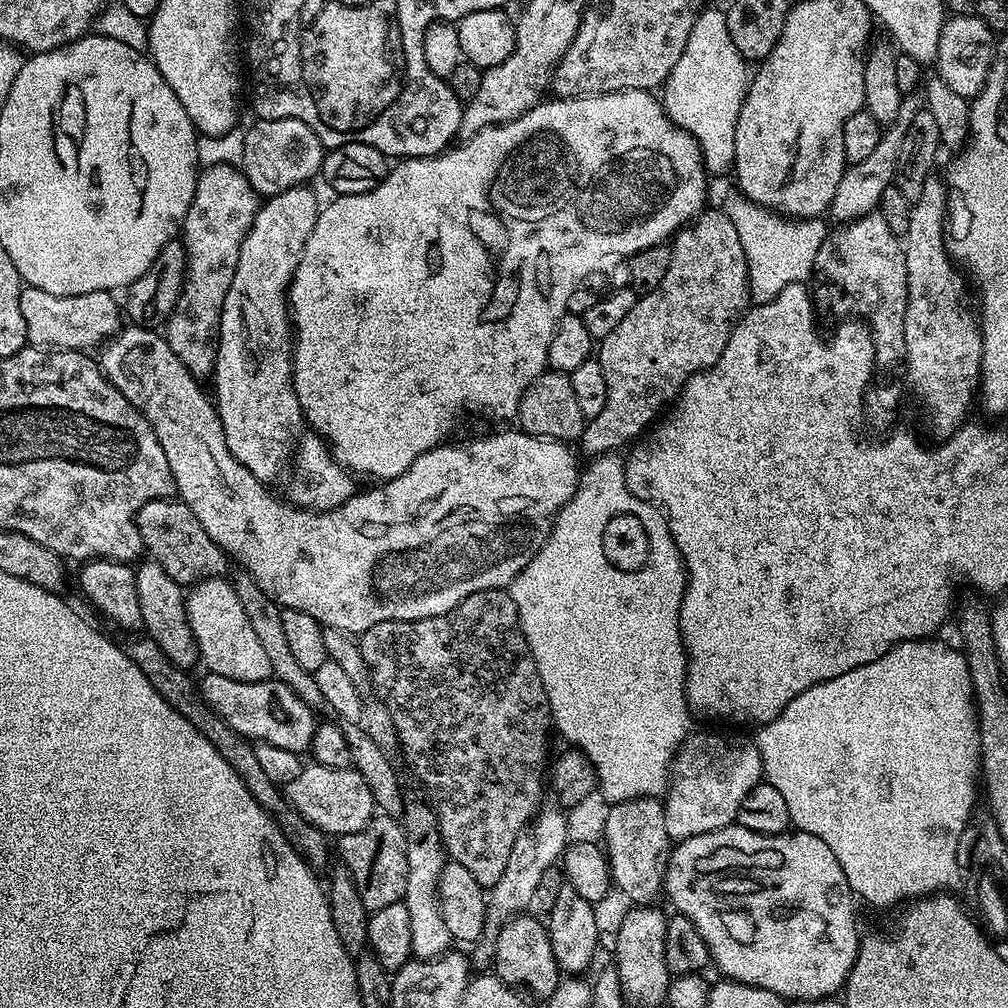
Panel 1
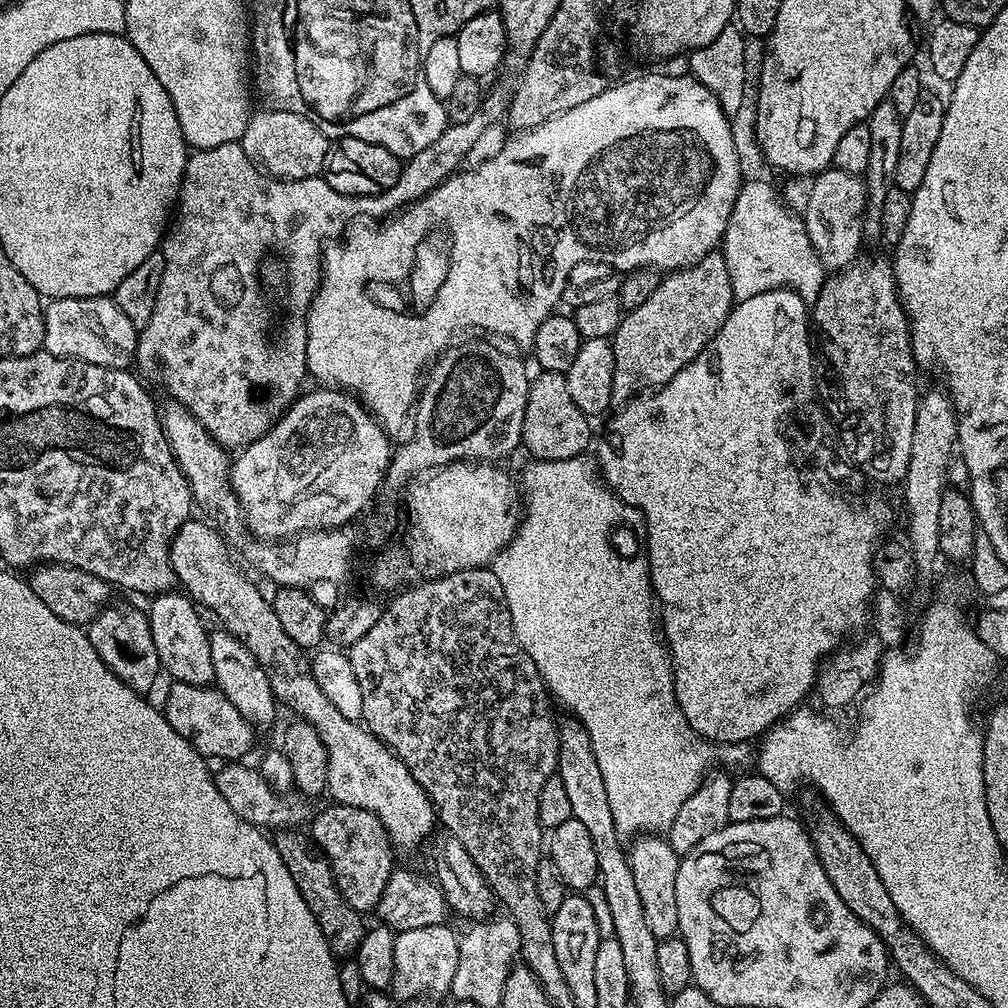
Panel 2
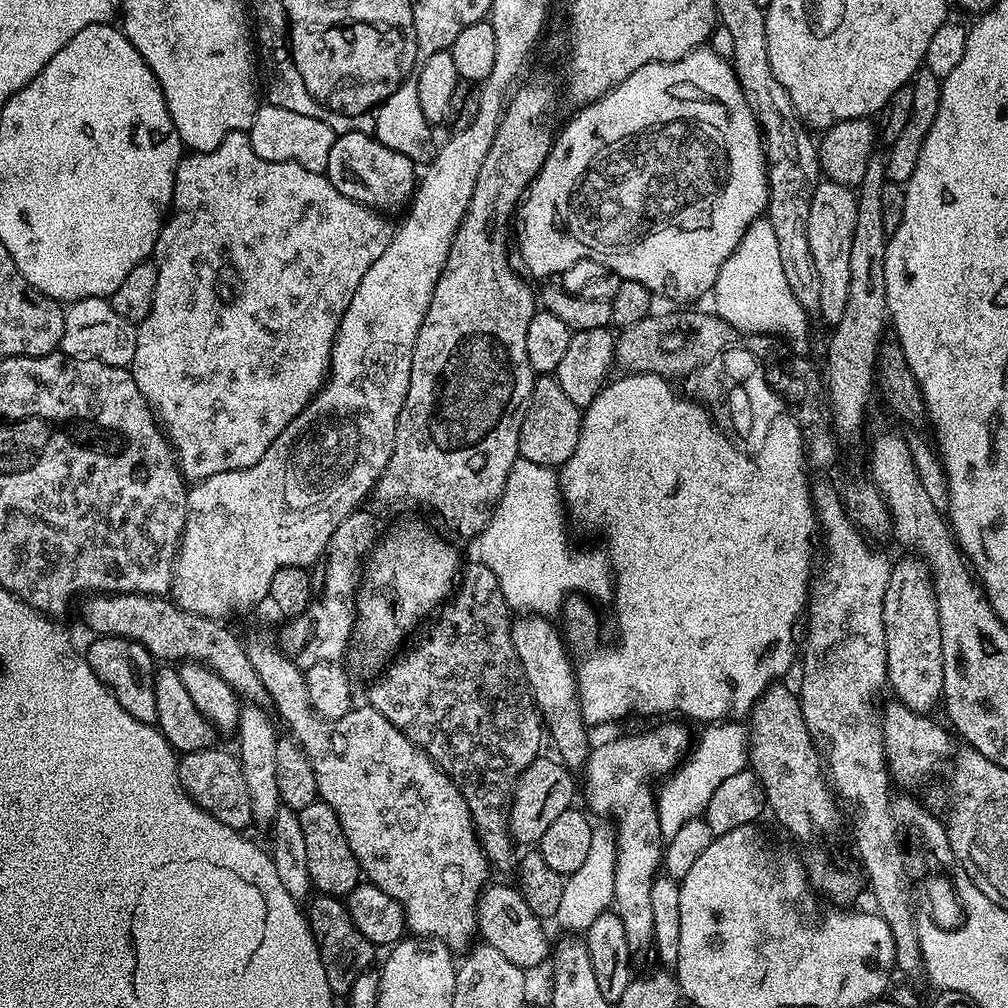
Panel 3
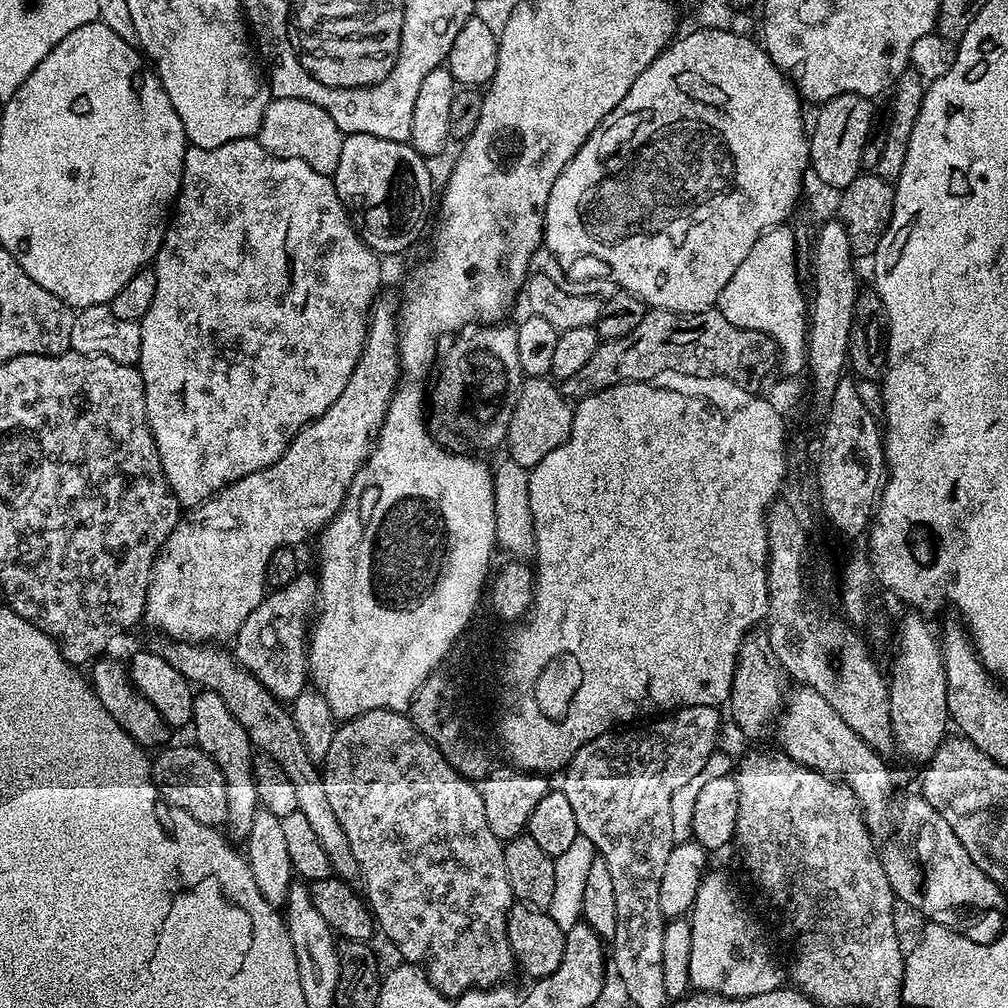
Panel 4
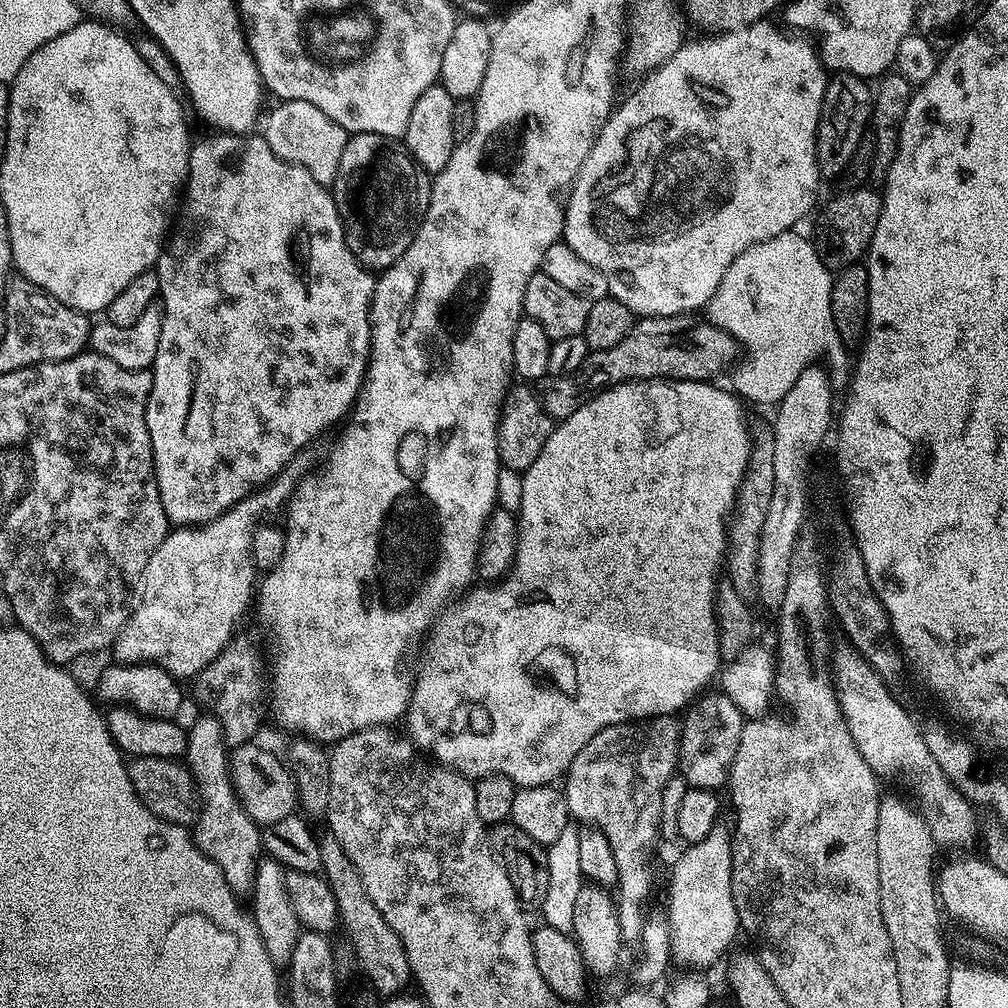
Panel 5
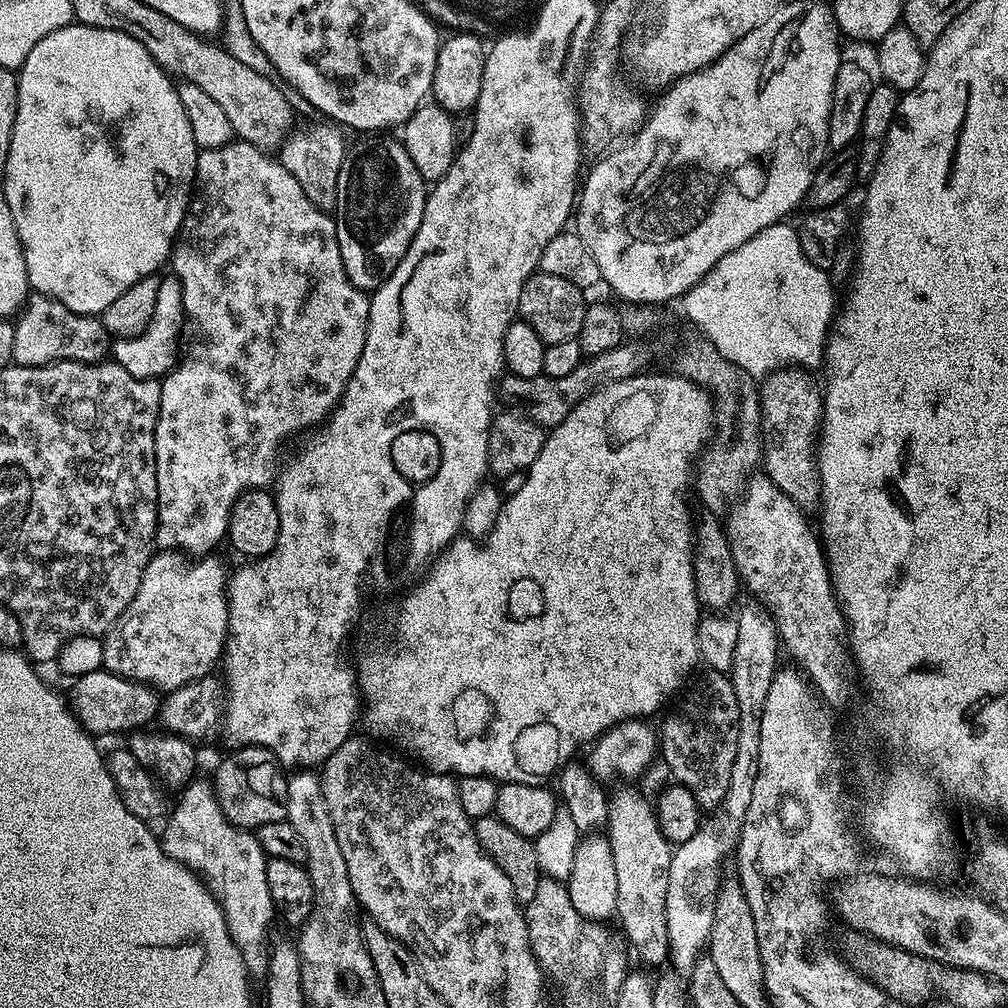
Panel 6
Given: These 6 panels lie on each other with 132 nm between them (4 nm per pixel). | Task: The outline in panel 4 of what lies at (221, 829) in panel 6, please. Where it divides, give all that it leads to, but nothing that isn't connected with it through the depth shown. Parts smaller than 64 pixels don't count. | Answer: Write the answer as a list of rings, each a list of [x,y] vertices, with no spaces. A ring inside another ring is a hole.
[[[200,690],[192,697],[192,722],[190,732],[193,732],[194,743],[197,748],[202,749],[222,770],[226,780],[226,802],[228,803],[228,819],[226,828],[229,833],[240,838],[246,838],[250,834],[250,826],[254,822],[254,814],[258,807],[256,799],[256,783],[252,773],[252,761],[254,759],[254,749],[246,730],[226,710],[226,702],[217,692]]]

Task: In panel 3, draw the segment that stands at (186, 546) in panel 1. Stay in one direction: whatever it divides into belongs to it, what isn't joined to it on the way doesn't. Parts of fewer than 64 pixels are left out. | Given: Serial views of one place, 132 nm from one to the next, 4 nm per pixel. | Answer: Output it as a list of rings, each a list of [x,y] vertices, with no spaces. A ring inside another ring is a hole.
[[[250,633],[244,640],[244,649],[254,670],[258,670],[258,678],[262,678],[262,686],[266,686],[269,701],[276,703],[277,712],[292,731],[291,739],[297,740],[306,758],[310,758],[314,778],[318,778],[319,799],[338,814],[346,842],[350,842],[367,883],[386,890],[402,906],[404,923],[413,937],[440,940],[453,953],[467,953],[471,940],[478,936],[476,906],[489,883],[490,865],[458,786],[394,722],[382,718],[371,706],[353,707],[337,720],[322,718],[310,706],[302,669],[284,653],[273,633]]]

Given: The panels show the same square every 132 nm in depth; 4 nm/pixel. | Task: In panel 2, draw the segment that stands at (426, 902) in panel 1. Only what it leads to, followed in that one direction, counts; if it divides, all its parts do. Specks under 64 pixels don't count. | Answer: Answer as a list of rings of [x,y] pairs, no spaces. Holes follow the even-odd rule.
[[[447,923],[434,926],[418,926],[418,930],[396,933],[394,942],[394,978],[390,989],[397,1001],[417,998],[440,998],[454,982],[454,970],[458,970],[460,941],[457,933],[448,929]]]

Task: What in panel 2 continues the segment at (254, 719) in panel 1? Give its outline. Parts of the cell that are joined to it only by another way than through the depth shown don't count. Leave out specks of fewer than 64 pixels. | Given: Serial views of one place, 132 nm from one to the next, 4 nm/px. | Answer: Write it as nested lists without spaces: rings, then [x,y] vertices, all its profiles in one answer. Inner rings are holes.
[[[181,680],[169,683],[169,685],[168,693],[164,696],[164,704],[162,703],[162,711],[166,722],[170,722],[170,726],[174,726],[174,730],[178,730],[178,734],[182,734],[182,738],[186,738],[186,742],[190,742],[190,746],[194,746],[194,750],[198,750],[198,754],[209,761],[243,761],[245,759],[244,755],[251,750],[252,743],[256,740],[257,729],[242,714],[238,714],[234,702],[230,702],[230,698],[226,698],[226,694],[222,694],[220,689],[215,686],[207,684],[194,686]]]

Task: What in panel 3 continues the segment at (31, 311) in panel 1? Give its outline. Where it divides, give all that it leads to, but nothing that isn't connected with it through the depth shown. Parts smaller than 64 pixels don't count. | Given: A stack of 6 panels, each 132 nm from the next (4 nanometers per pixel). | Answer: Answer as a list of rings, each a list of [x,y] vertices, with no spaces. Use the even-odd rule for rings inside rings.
[[[104,298],[73,300],[64,313],[64,329],[59,351],[80,360],[97,360],[106,366],[128,368],[136,349],[136,328]]]

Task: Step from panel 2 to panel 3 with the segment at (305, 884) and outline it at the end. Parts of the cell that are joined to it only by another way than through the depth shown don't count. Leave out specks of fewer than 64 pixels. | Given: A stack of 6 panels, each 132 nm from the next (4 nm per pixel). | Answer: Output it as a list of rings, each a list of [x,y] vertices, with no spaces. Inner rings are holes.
[[[313,895],[307,901],[306,915],[320,951],[322,966],[326,969],[326,982],[330,982],[337,997],[347,997],[350,986],[354,986],[358,974],[373,967],[372,959],[378,952],[377,945],[371,944],[366,934],[362,934],[362,930],[354,926],[354,918],[350,918],[347,903],[339,896]]]

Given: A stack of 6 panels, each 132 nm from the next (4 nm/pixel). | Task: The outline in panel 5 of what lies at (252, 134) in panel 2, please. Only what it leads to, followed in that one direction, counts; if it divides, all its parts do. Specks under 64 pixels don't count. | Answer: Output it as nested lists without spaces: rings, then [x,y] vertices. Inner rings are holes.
[[[286,100],[263,121],[262,135],[278,158],[302,166],[314,178],[314,182],[330,186],[338,174],[338,162],[342,162],[342,150],[346,150],[349,133],[338,122],[326,118],[318,106],[310,106],[305,100]]]

